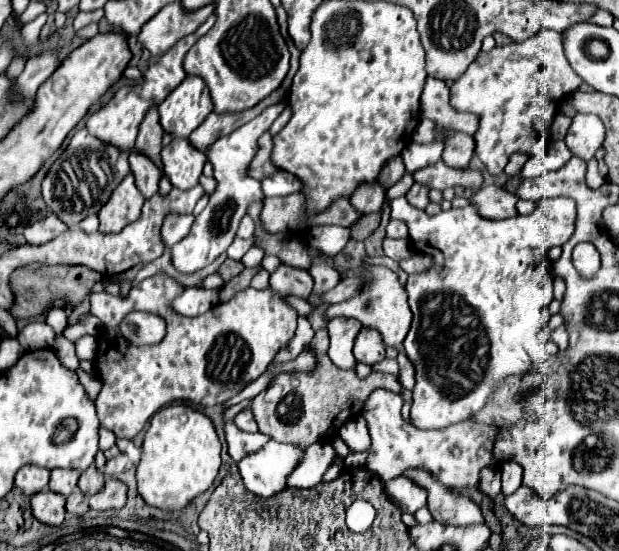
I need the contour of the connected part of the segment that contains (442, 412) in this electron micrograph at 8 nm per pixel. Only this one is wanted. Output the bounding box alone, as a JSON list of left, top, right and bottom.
[390,196,576,428]

